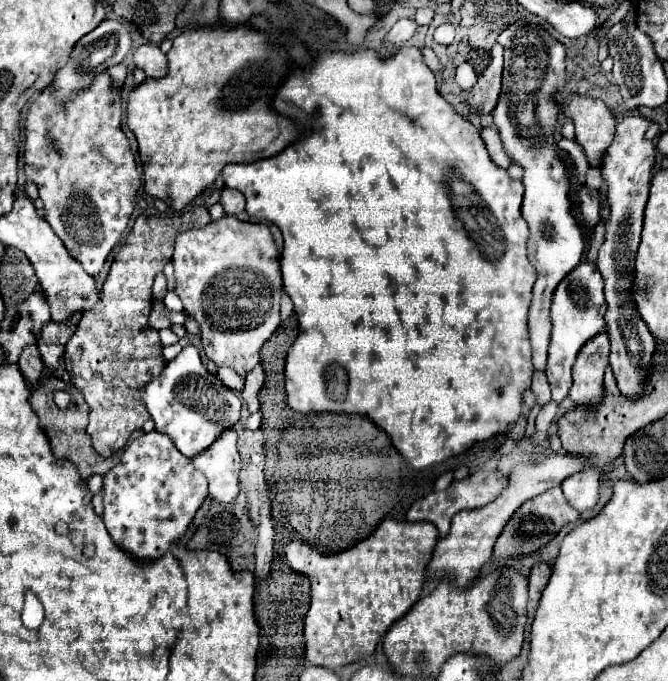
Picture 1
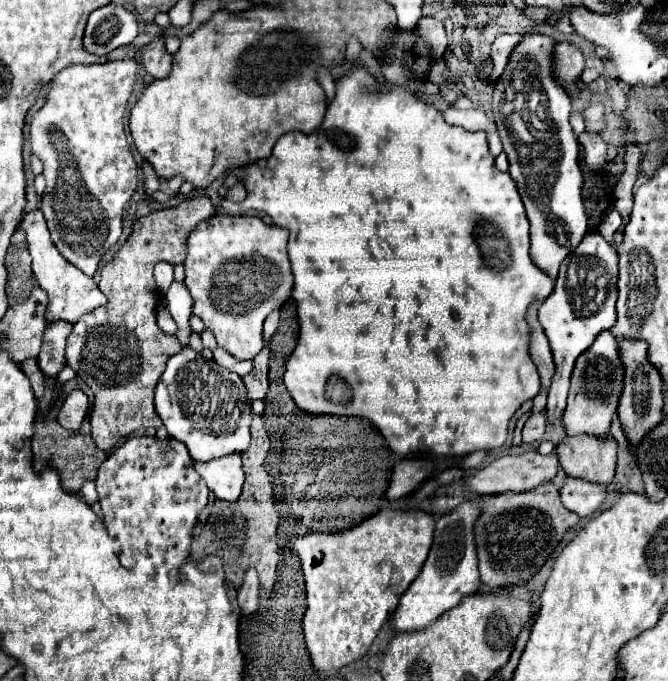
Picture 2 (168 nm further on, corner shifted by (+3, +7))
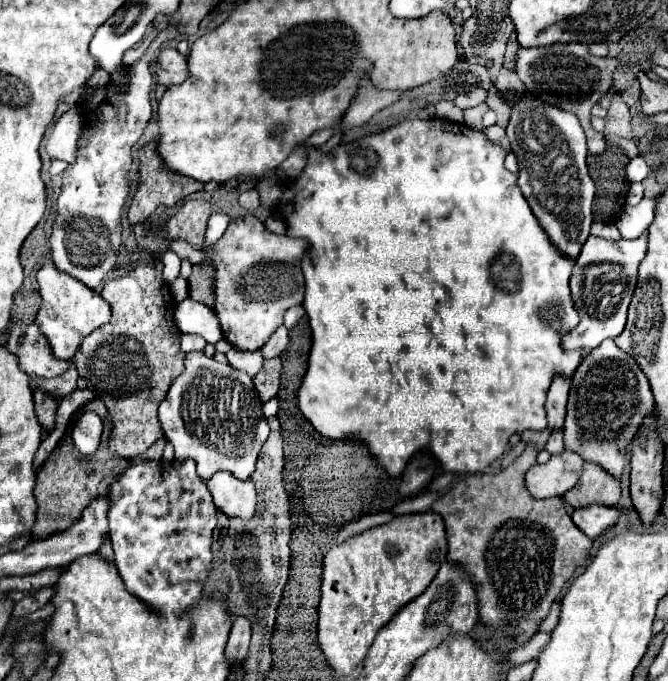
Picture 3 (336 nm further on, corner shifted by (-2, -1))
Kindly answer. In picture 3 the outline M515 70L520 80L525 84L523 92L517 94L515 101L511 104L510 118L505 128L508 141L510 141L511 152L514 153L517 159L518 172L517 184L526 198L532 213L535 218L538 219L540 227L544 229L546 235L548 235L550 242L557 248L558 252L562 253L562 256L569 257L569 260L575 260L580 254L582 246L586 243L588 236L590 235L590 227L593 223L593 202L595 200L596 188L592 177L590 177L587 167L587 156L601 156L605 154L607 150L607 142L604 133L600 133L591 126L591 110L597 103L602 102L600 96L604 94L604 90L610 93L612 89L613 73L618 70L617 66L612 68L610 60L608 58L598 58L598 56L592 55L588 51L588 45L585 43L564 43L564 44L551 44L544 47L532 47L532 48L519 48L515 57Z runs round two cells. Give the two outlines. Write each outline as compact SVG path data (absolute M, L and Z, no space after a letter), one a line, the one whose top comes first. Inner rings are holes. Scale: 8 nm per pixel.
M585 43L551 44L544 47L519 48L515 57L515 70L520 80L525 84L525 90L537 95L539 99L554 107L573 112L580 120L587 138L589 155L601 156L607 150L604 133L600 133L591 126L591 110L597 103L602 102L600 96L604 90L610 93L612 89L613 73L618 70L612 68L608 58L598 58L588 51Z
M532 92L517 94L505 128L517 159L517 184L540 227L562 256L575 260L590 235L596 188L587 167L587 138L578 117L539 99Z

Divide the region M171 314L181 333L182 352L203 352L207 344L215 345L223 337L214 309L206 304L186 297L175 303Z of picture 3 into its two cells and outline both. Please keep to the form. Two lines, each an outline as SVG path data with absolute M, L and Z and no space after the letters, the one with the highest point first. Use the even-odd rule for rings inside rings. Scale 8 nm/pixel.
M186 297L185 300L175 303L171 314L180 333L202 336L207 344L213 345L223 337L214 309L206 304Z
M181 333L180 336L180 347L182 352L203 352L204 347L207 345L206 340L202 336L189 333Z

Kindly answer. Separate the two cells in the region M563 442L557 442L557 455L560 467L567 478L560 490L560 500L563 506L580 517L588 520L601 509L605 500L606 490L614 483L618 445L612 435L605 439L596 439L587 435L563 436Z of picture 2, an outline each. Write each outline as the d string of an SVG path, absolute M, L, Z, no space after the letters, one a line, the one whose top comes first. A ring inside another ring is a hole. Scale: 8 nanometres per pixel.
M579 435L563 436L562 439L563 442L557 442L556 451L567 477L611 488L618 457L618 445L613 436L596 439Z
M570 477L565 478L564 481L564 486L560 490L560 500L569 512L577 514L581 521L598 514L608 488Z

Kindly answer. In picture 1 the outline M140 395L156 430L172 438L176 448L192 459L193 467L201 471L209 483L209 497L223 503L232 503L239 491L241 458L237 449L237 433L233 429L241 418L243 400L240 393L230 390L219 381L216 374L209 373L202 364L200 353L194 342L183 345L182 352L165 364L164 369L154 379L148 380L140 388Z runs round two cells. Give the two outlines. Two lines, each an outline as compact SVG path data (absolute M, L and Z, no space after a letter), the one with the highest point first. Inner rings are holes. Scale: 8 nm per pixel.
M194 342L184 344L182 352L139 392L156 430L170 436L176 448L190 458L216 442L222 431L234 428L244 405L240 393L225 387L216 374L209 373Z
M225 429L216 442L193 455L193 467L201 471L209 483L209 497L223 503L232 503L239 491L241 458L237 449L237 433Z

